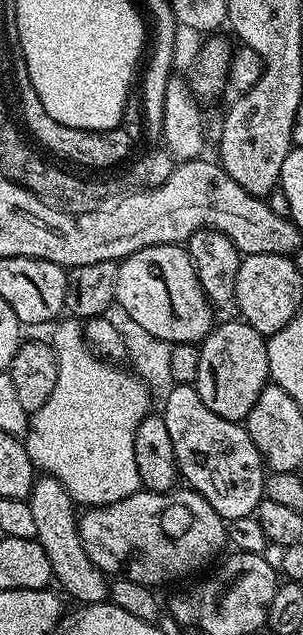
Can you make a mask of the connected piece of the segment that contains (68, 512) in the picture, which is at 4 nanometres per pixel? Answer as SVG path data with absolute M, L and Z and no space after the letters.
M42 476L35 481L31 488L28 501L31 506L33 519L36 520L35 539L44 552L48 552L48 564L52 564L53 581L62 585L61 593L67 599L75 598L78 604L104 602L110 596L110 582L102 570L92 564L88 552L78 535L79 515L74 514L76 503L70 499L70 493L60 484L60 480Z

